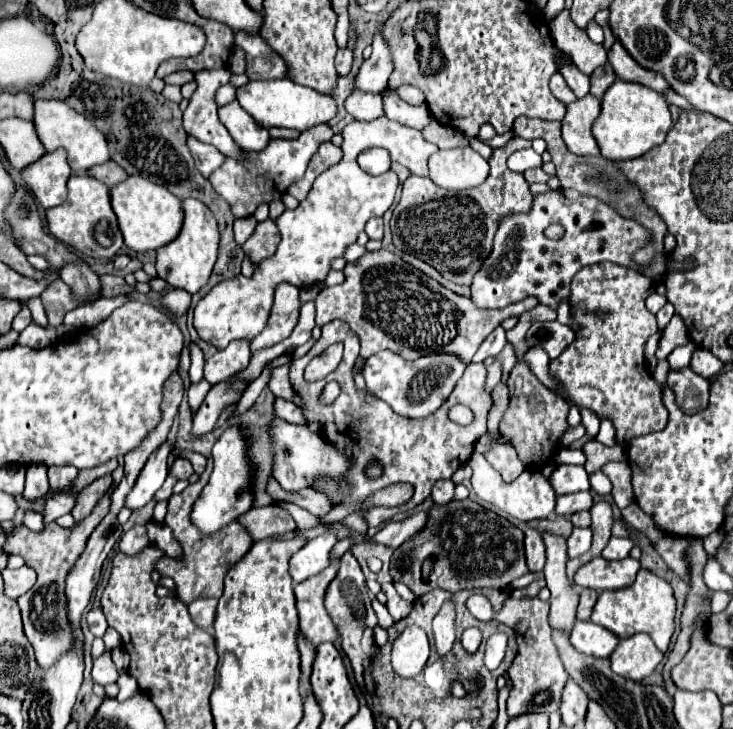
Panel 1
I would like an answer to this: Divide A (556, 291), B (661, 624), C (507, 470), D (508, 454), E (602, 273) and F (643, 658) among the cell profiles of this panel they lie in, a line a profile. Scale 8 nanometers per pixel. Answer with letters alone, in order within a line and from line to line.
A
B
C D
E
F

